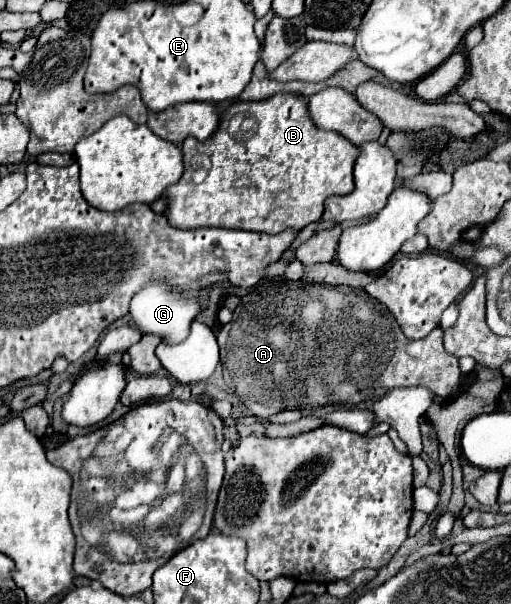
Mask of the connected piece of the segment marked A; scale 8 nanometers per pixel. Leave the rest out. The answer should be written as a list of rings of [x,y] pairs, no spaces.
[[[263,279],[255,289],[249,289],[247,295],[241,297],[241,303],[233,313],[233,319],[227,325],[223,325],[223,329],[219,331],[219,347],[221,347],[221,365],[223,365],[225,385],[239,395],[243,405],[247,409],[251,409],[251,413],[255,417],[261,417],[261,419],[267,419],[267,417],[271,417],[279,411],[285,411],[285,409],[313,411],[313,409],[319,409],[319,407],[325,407],[325,405],[359,405],[363,401],[375,401],[383,393],[387,393],[395,387],[417,387],[417,385],[421,385],[421,387],[427,387],[429,391],[433,391],[439,397],[449,397],[461,383],[459,359],[445,351],[441,327],[433,329],[427,337],[423,337],[419,341],[407,339],[403,335],[399,323],[395,321],[395,317],[389,313],[389,309],[385,309],[381,303],[377,303],[377,299],[369,297],[363,289],[353,289],[353,287],[345,287],[345,285],[333,287],[333,285],[303,283],[303,281],[289,281],[289,279]]]

